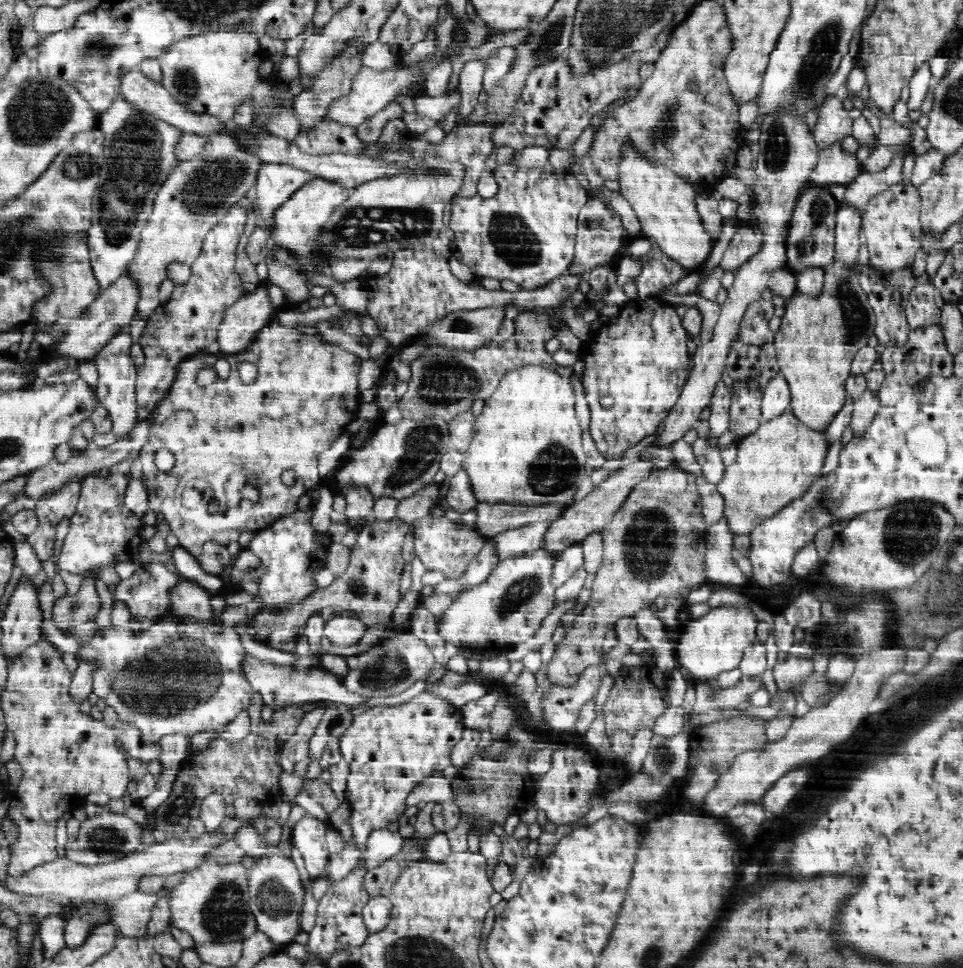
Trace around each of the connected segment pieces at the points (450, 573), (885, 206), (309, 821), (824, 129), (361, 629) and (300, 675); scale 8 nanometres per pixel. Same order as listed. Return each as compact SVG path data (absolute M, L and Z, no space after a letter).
M432 515L416 521L416 553L426 570L442 572L445 580L460 580L466 576L468 568L480 550L486 546L488 535L482 533L476 524L466 522L464 517L454 520L450 516L436 517Z
M903 182L891 186L888 190L881 192L872 202L868 204L864 211L864 222L862 222L863 232L866 235L867 245L870 252L870 266L876 266L882 271L896 270L914 260L916 251L920 249L920 234L922 223L920 214L922 212L922 201L918 187L912 182Z
M306 812L293 822L291 828L291 836L296 841L305 863L305 873L312 880L320 876L328 865L329 853L325 841L327 827L322 819Z
M840 96L826 98L820 107L818 122L815 126L815 136L819 146L834 142L836 138L846 138L853 128L852 116L844 108Z
M336 614L331 621L326 622L324 636L330 639L335 646L352 648L362 642L362 638L368 634L368 628L362 620L355 618L344 618Z
M240 654L240 669L244 673L248 684L255 695L259 695L263 702L268 704L270 708L280 708L284 704L296 704L304 702L321 702L321 701L336 701L343 704L358 704L366 700L362 696L348 694L348 691L341 683L341 678L338 676L330 676L329 672L310 672L307 674L305 670L294 671L285 666L275 666L268 662L260 661L252 658L248 654Z

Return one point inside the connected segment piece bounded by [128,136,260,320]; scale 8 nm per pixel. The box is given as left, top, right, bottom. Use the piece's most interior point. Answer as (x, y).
(195, 198)

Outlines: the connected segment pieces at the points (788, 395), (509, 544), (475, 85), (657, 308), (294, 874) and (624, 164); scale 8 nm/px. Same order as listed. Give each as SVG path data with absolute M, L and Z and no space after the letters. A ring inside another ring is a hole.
M781 372L777 375L764 388L762 422L791 408L792 391L790 391L790 384Z
M540 519L536 522L529 522L520 528L499 532L496 535L496 541L498 541L500 559L513 557L540 546L542 542L546 541L552 523L550 519Z
M474 58L466 62L459 76L460 89L463 94L463 106L460 115L471 114L478 101L479 92L484 87L484 74L488 70L488 59Z
M658 299L629 300L621 308L615 324L605 324L594 334L581 341L577 352L584 358L585 398L591 412L592 435L606 458L617 457L625 448L634 446L645 436L654 434L658 424L670 412L680 393L692 366L692 359L686 347L687 336L681 325L675 306L661 303ZM610 398L606 406L604 400Z
M266 854L257 858L257 864L251 868L250 890L244 894L250 911L254 912L259 930L264 930L274 937L276 943L288 944L301 932L299 917L305 902L306 889L301 878L301 871L294 860L279 854Z
M626 138L617 149L616 181L639 219L641 234L654 239L670 258L694 270L709 255L714 244L694 210L696 186L673 172L662 160L644 153L633 138Z

